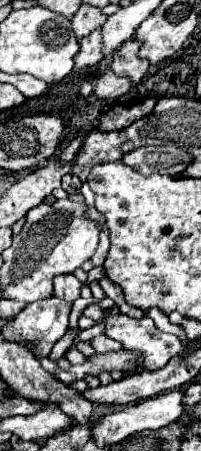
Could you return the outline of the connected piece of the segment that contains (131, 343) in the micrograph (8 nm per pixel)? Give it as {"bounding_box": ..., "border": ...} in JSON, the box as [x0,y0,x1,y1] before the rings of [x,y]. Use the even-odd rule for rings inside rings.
{"bounding_box":[83,304,183,370],"border":[[[97,304],[85,308],[83,314],[89,316],[91,320],[95,320],[95,322],[105,322],[105,336],[109,336],[109,338],[121,342],[123,348],[141,350],[141,352],[145,354],[145,368],[147,368],[147,370],[159,370],[159,368],[163,368],[163,366],[165,366],[173,356],[177,356],[177,354],[181,352],[181,348],[183,348],[181,340],[179,340],[175,334],[165,334],[165,332],[157,330],[155,324],[153,324],[153,320],[147,318],[147,316],[143,316],[143,318],[139,318],[139,320],[129,318],[129,316],[125,316],[125,314],[115,314],[115,316],[111,316],[111,314],[107,314],[107,312],[105,312],[101,306],[97,306]]]}

